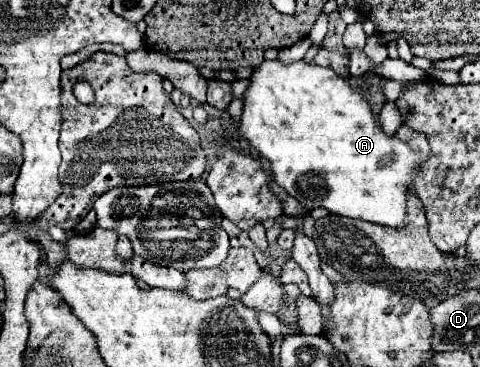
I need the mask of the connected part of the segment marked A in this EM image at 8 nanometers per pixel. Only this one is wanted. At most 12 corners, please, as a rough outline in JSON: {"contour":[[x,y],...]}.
{"contour":[[265,59],[239,137],[305,209],[407,223],[417,151],[331,69]]}

